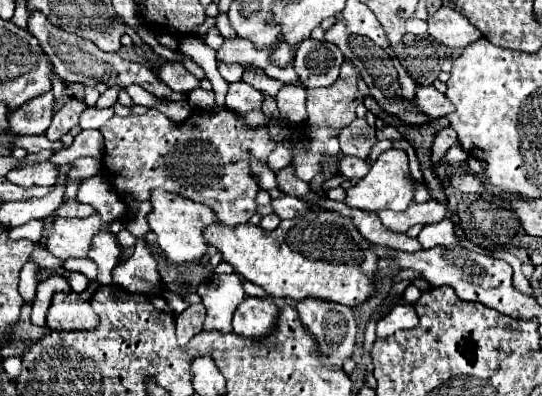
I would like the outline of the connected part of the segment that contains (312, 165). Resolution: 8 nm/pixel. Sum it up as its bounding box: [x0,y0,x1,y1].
[293,62,363,182]

